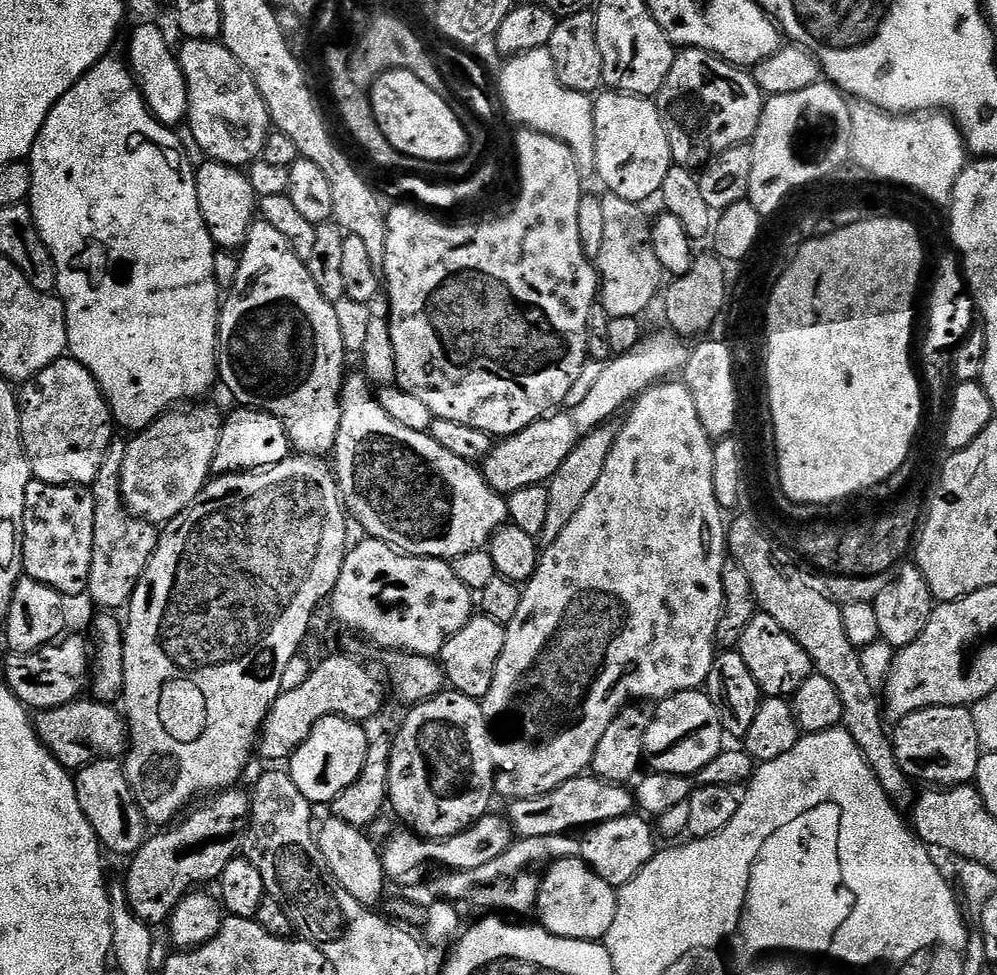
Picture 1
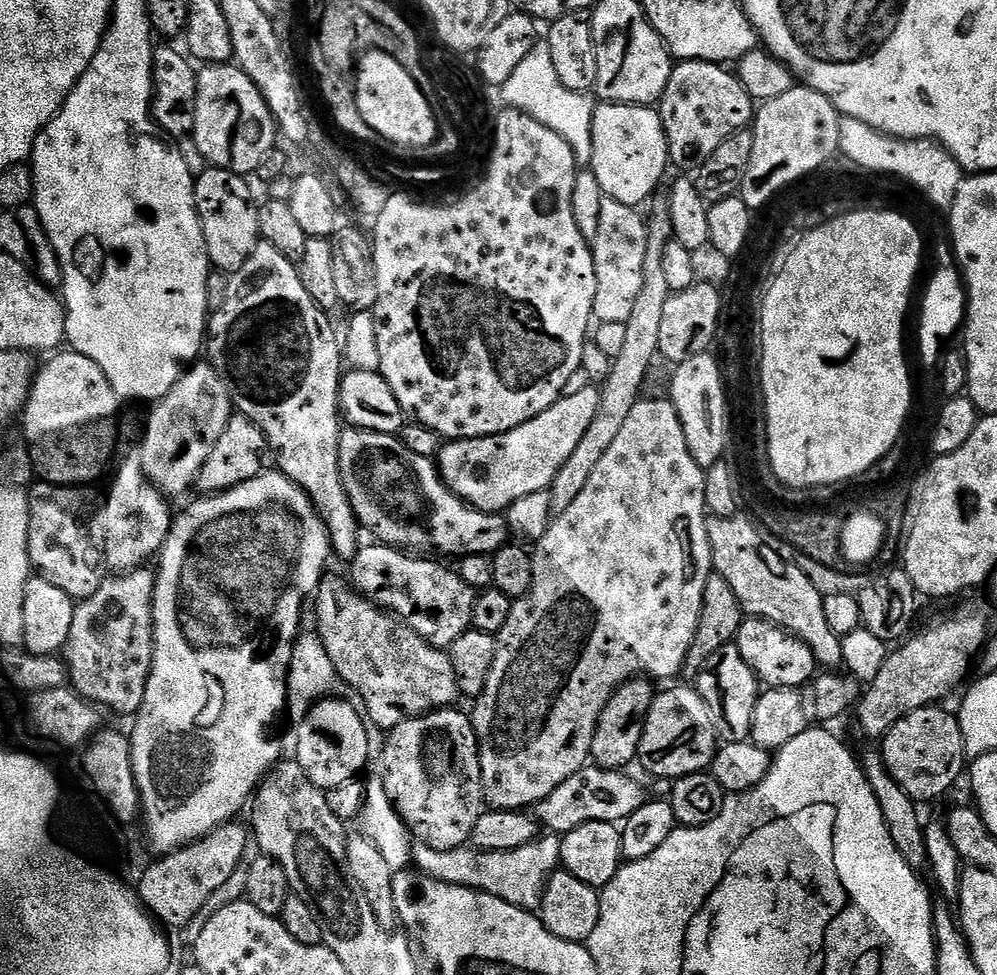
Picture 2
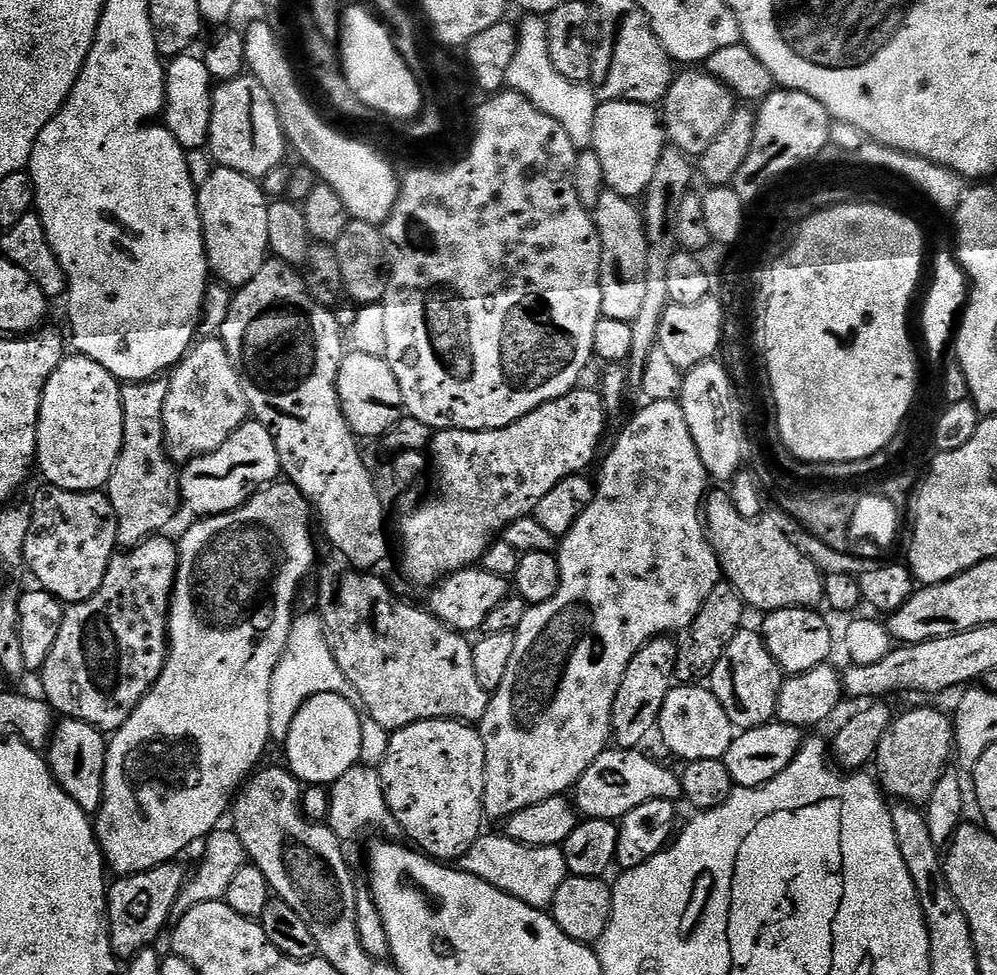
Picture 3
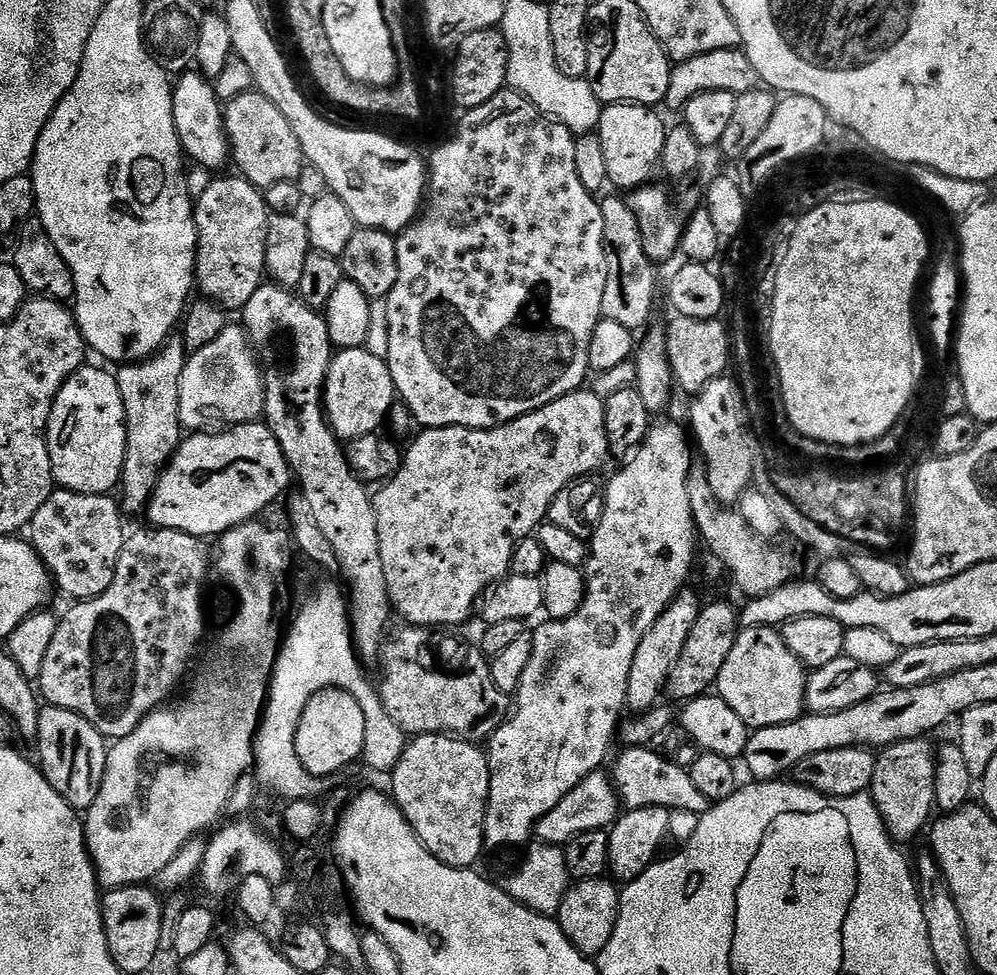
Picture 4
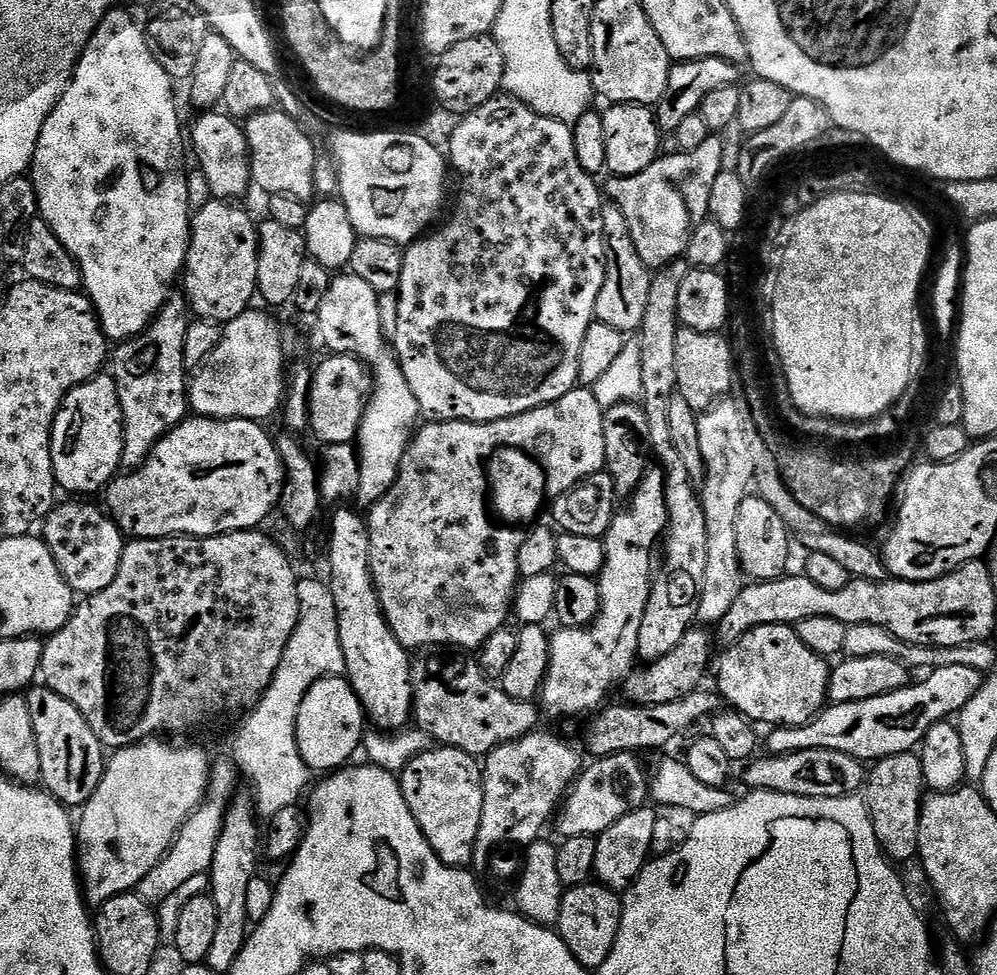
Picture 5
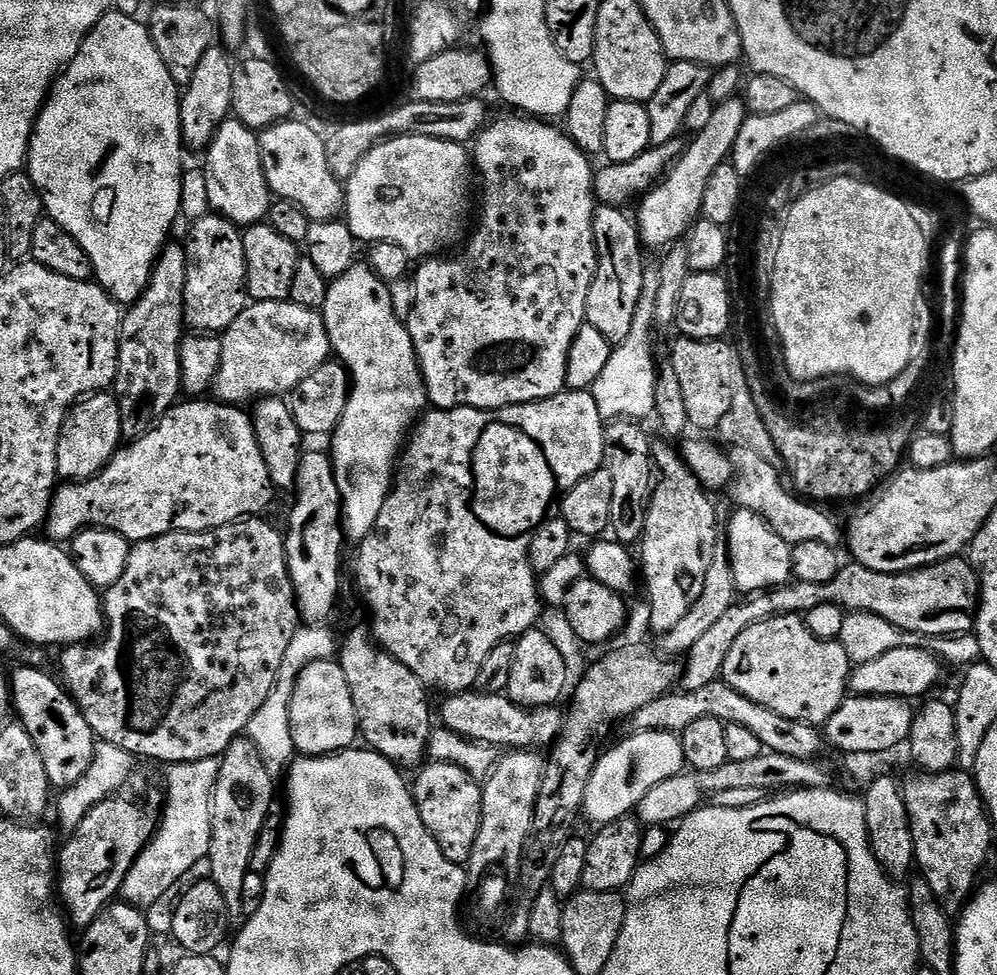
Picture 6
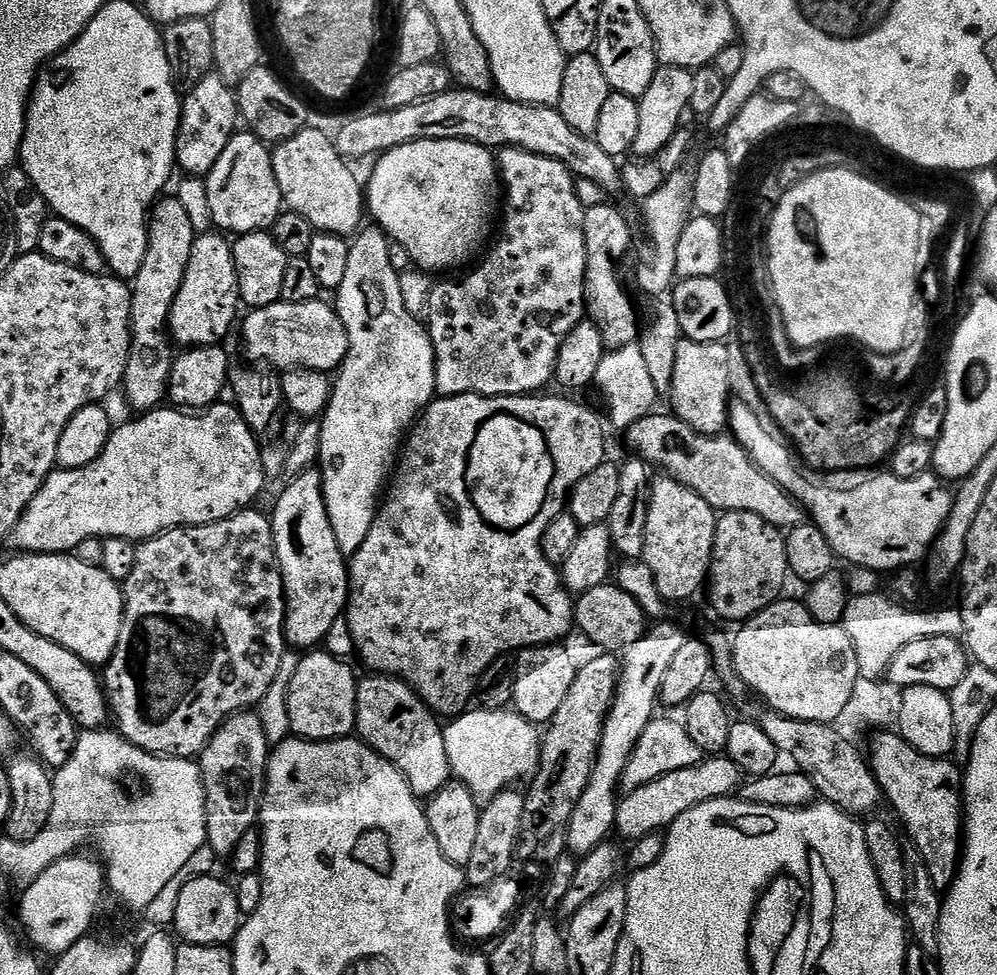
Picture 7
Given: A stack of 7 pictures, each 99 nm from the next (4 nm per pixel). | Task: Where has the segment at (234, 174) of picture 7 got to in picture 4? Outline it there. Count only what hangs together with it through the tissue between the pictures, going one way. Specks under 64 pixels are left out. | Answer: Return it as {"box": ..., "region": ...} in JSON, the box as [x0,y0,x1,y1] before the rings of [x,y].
{"box":[172,70,230,170],"region":[[[189,70],[175,81],[172,90],[174,126],[178,130],[180,147],[193,165],[216,170],[230,160],[228,136],[224,133],[222,101],[216,97],[216,89],[209,77],[196,70]]]}

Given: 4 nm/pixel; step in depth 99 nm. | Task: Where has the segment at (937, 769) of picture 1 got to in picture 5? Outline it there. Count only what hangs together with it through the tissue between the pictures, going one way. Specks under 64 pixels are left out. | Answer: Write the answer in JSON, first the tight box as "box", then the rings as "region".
{"box":[862,751,925,862],"region":[[[915,751],[890,754],[875,761],[867,769],[862,796],[867,803],[870,822],[874,826],[880,849],[889,860],[899,862],[917,859],[920,807],[924,805],[925,795],[922,762]]]}

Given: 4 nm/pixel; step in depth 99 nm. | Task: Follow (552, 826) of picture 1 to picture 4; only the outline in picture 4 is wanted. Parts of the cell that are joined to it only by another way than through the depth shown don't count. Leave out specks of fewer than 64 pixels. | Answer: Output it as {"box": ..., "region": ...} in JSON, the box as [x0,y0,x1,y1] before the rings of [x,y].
{"box":[610,746,710,814],"region":[[[628,746],[625,752],[616,760],[616,765],[610,768],[612,785],[616,788],[616,794],[620,798],[621,805],[625,809],[640,807],[664,807],[677,812],[696,812],[703,814],[708,811],[710,801],[706,794],[698,791],[694,786],[694,778],[687,767],[675,764],[664,756],[659,756],[648,746]]]}

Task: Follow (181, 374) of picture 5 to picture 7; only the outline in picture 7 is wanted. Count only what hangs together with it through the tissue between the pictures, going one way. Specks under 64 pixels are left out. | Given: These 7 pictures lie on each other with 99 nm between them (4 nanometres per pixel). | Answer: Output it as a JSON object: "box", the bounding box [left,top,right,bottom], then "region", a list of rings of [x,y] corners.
{"box":[122,198,198,413],"region":[[[176,198],[161,199],[153,207],[148,222],[148,249],[142,262],[142,270],[131,277],[132,290],[132,345],[126,366],[122,393],[133,408],[133,413],[151,412],[165,403],[168,383],[174,359],[174,341],[168,330],[170,310],[182,282],[186,278],[186,266],[190,266],[190,254],[198,233],[186,214],[185,207]]]}

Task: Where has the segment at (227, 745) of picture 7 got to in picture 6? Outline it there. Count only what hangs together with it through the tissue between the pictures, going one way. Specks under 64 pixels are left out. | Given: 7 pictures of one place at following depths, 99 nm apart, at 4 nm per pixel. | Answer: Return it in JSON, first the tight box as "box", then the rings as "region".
{"box":[208,738,274,914],"region":[[[247,738],[235,740],[232,745],[224,751],[223,756],[219,757],[220,769],[218,770],[218,782],[216,789],[212,795],[212,833],[210,834],[210,850],[208,851],[208,859],[213,863],[211,867],[211,881],[222,892],[222,898],[225,899],[225,906],[227,911],[232,914],[242,913],[242,885],[246,882],[246,874],[252,871],[250,866],[250,858],[254,858],[254,846],[258,843],[258,834],[262,830],[262,826],[268,822],[268,813],[273,811],[274,804],[272,804],[272,784],[274,784],[274,777],[268,772],[266,762],[262,762],[262,754],[258,754],[258,746],[254,746],[254,742]]]}

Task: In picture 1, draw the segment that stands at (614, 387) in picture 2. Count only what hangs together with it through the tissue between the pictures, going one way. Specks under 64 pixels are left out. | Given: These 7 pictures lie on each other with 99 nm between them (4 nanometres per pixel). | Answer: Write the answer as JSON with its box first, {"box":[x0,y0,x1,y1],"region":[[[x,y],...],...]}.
{"box":[538,423,617,546],"region":[[[615,423],[601,424],[600,427],[581,438],[566,458],[566,462],[562,462],[562,466],[558,466],[558,470],[546,485],[550,506],[546,509],[546,526],[538,537],[541,545],[547,546],[554,543],[558,534],[562,534],[562,530],[566,530],[570,518],[574,518],[574,514],[578,514],[578,506],[582,506],[586,494],[590,494],[590,490],[594,490],[594,482],[598,482],[598,477],[602,475],[602,470],[606,467],[606,458],[610,458],[610,450],[616,441],[617,431]]]}

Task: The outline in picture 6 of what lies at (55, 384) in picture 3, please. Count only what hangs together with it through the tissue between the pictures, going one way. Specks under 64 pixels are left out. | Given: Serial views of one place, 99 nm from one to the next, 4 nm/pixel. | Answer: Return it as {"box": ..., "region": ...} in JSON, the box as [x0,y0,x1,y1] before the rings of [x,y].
{"box":[56,391,122,482],"region":[[[107,391],[86,396],[72,407],[62,426],[56,451],[56,475],[68,482],[91,480],[112,461],[121,444],[122,414],[115,395]]]}

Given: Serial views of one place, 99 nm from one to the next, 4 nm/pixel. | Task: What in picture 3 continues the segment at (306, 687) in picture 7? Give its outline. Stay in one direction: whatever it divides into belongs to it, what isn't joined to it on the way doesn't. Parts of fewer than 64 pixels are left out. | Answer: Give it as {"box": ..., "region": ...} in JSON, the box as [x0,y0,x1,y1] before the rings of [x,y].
{"box":[282,692,364,786],"region":[[[323,692],[311,696],[294,714],[290,734],[282,742],[288,755],[286,767],[301,785],[331,786],[352,767],[361,763],[362,730],[364,721],[357,705],[346,702],[338,692]]]}

